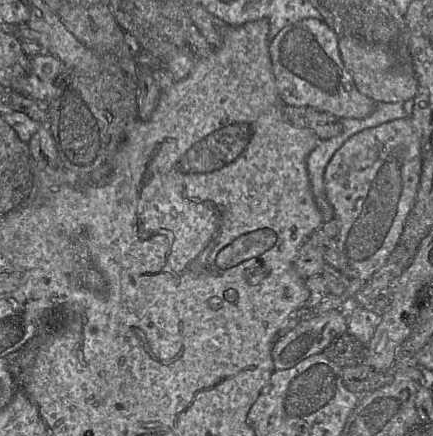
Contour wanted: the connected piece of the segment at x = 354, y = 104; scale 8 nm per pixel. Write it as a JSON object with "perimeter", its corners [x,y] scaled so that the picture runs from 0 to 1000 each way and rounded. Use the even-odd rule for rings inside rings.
{"perimeter":[[[707,41],[649,67],[624,94],[621,119],[644,218],[658,239],[711,243],[764,259],[783,271],[850,268],[871,236],[824,204],[813,172],[797,154],[781,110],[783,83],[748,50]]]}

